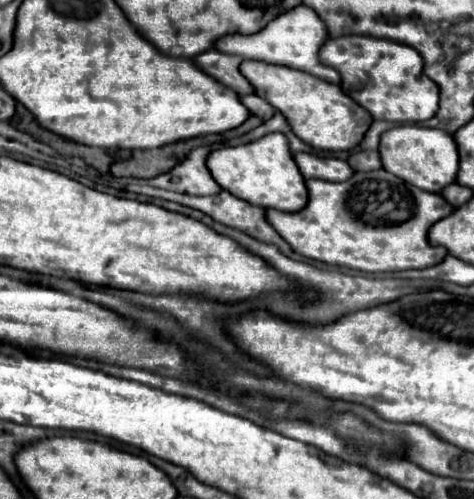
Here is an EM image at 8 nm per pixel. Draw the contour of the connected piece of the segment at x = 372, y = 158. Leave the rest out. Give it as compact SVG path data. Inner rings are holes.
M355 151L349 155L347 163L355 171L373 171L373 169L381 167L381 159L379 159L377 151Z

